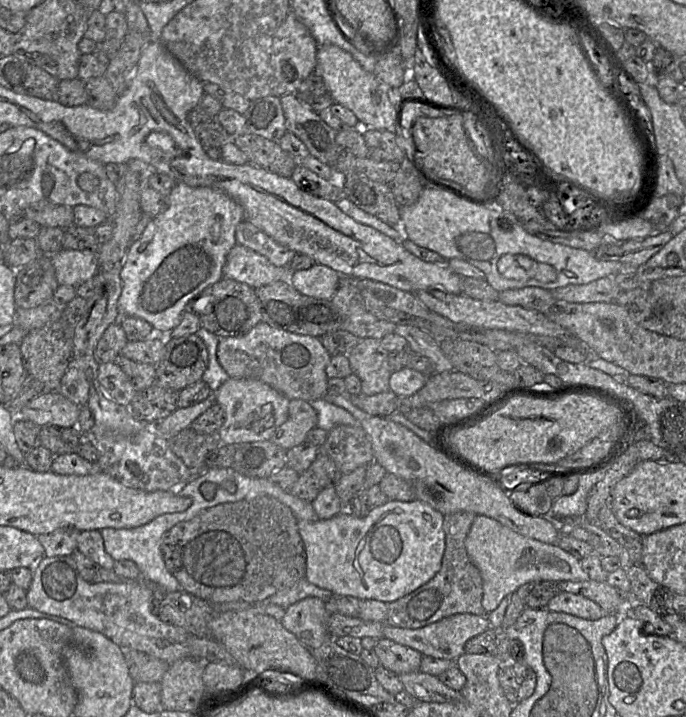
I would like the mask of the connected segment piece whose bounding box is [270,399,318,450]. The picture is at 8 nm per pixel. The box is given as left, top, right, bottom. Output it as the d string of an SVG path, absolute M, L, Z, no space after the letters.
M290 400L288 418L276 429L270 441L289 450L304 443L309 431L317 427L317 422L318 414L308 401Z

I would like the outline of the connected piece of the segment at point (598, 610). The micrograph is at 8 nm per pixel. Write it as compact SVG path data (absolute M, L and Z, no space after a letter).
M564 591L549 601L547 609L568 613L587 620L598 620L605 615L603 609L596 602L582 595Z

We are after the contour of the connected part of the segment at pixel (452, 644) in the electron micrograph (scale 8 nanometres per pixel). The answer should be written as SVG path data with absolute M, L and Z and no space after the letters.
M470 613L455 614L418 629L393 627L384 623L383 637L396 643L411 647L422 655L439 659L457 660L465 653L465 644L473 637L490 628L487 616Z

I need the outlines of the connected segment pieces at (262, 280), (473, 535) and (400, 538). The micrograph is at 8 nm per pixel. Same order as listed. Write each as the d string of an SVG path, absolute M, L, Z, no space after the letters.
M241 244L228 253L223 277L246 283L257 289L275 281L289 278L290 270L272 264L268 258Z
M485 515L475 516L465 539L465 547L483 580L482 606L486 613L494 611L504 597L529 582L590 580L580 560L557 544L523 536Z
M416 499L412 502L388 500L362 518L345 510L326 520L298 520L306 551L305 578L313 585L331 591L334 596L394 602L429 582L440 570L445 551L444 516L429 504Z

